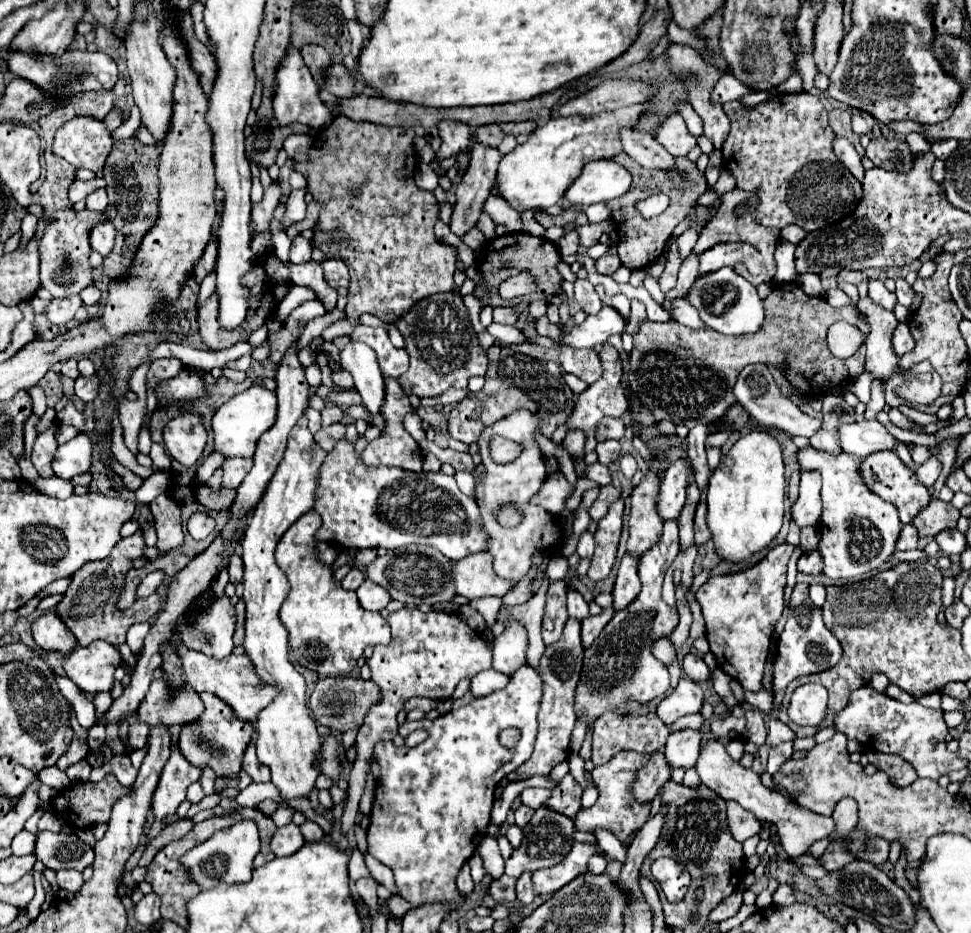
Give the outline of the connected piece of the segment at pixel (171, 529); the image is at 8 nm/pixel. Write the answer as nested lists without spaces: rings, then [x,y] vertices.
[[[161,494],[151,502],[151,512],[157,528],[157,550],[165,554],[181,546],[183,530],[181,530],[179,506],[167,494]]]

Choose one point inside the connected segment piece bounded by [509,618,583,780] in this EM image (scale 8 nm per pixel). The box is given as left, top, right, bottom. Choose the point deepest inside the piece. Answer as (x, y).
(560, 667)

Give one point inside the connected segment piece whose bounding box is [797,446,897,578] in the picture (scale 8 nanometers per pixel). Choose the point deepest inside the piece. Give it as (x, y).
(856, 527)

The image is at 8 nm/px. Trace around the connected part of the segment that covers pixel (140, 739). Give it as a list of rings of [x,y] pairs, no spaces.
[[[131,714],[129,718],[129,744],[133,748],[143,748],[147,744],[149,738],[149,726],[139,722],[139,718],[135,718],[135,714]]]

